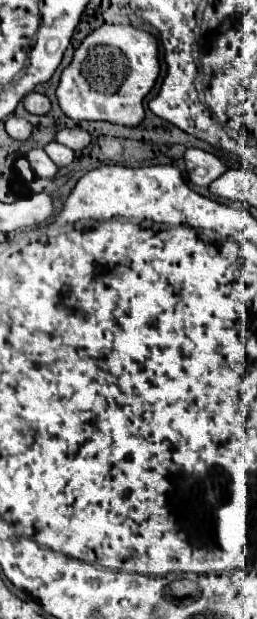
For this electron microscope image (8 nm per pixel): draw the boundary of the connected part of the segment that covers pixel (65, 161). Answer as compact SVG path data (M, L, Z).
M50 142L50 144L44 148L44 152L52 158L52 162L54 162L58 168L68 166L68 164L74 160L74 152L68 150L66 146L60 146L58 142Z

